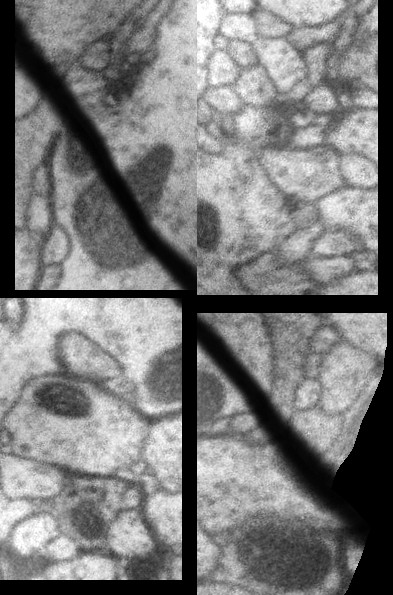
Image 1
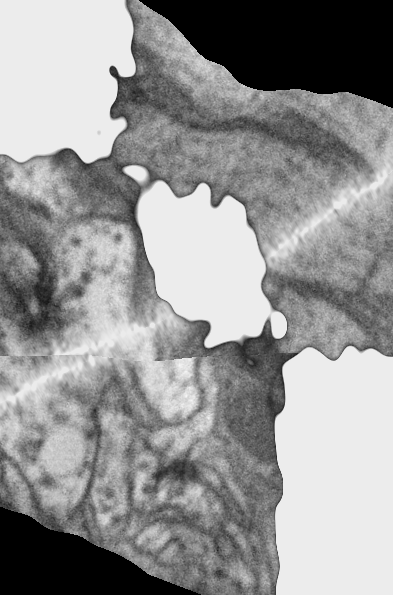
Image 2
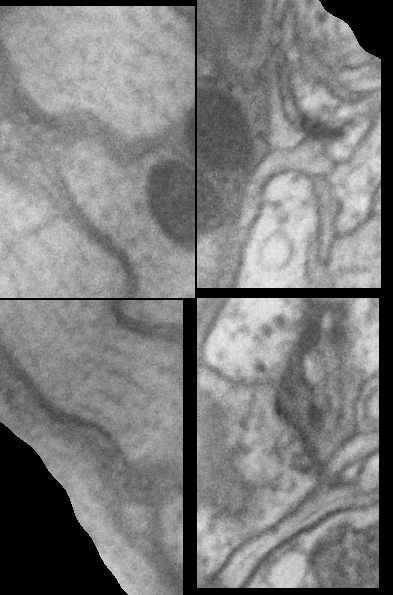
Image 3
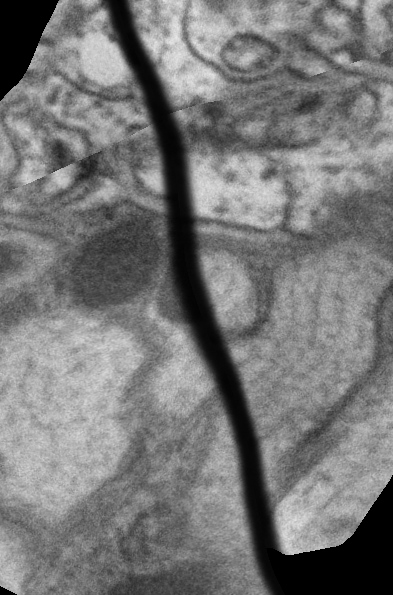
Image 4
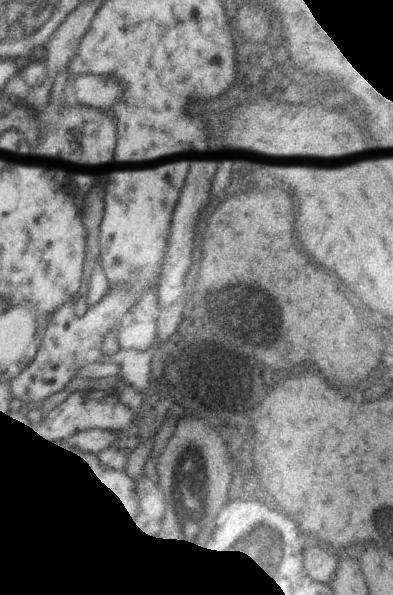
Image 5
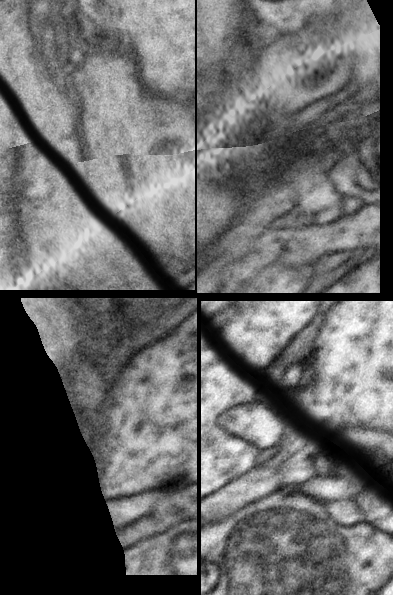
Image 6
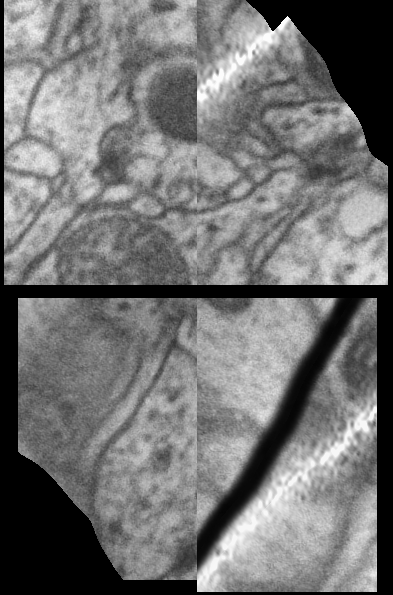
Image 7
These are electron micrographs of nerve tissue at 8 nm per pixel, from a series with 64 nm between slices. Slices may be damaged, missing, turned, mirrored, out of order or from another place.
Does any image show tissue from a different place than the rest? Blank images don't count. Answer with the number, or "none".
1

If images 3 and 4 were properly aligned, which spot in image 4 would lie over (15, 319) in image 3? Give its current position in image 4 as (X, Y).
(292, 419)

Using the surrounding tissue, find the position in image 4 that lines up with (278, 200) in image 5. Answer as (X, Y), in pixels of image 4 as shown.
(244, 320)

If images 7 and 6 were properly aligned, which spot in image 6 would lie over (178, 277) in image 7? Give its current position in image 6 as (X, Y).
(338, 590)

